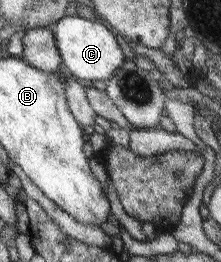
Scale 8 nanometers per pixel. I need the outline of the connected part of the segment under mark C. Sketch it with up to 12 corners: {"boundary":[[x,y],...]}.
{"boundary":[[65,16],[49,29],[75,78],[105,82],[127,60],[101,23]]}

